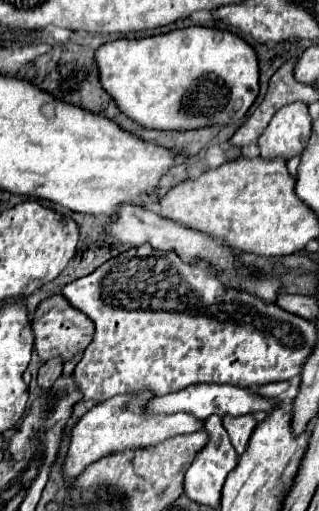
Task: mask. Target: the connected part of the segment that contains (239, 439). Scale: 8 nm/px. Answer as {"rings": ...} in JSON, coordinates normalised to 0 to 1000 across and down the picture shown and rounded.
{"rings":[[[702,812],[696,816],[702,824],[702,840],[715,843],[721,851],[721,863],[734,871],[734,879],[746,886],[759,886],[777,871],[777,859],[784,859],[784,847],[796,843],[803,836],[803,820],[790,812],[752,812],[752,816],[727,816],[727,812]]]}

